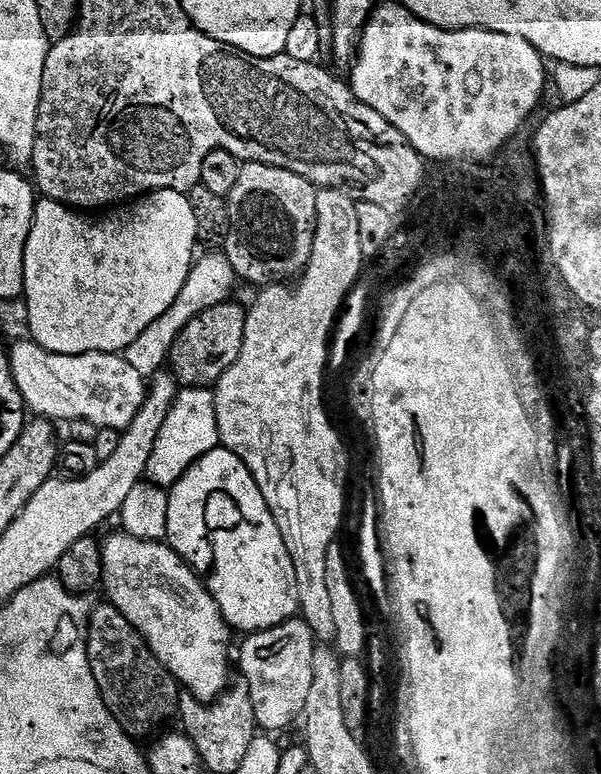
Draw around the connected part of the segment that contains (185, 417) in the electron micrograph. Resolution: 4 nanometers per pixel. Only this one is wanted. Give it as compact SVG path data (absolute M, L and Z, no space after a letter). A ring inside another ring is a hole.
M187 388L184 395L186 402L177 400L172 404L171 412L159 431L155 448L147 462L145 479L163 488L175 485L199 456L204 456L220 444L215 393L211 389Z

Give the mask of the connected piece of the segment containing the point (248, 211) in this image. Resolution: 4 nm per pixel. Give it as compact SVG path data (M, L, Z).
M248 162L241 167L238 186L234 186L231 196L227 197L232 229L222 245L230 266L241 281L249 280L255 286L267 286L295 281L303 273L308 263L312 237L316 235L317 191L316 185L306 178L278 166Z

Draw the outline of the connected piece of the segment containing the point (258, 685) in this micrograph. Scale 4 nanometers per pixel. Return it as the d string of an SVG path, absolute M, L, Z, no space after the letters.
M293 618L265 632L254 632L240 648L240 672L243 683L248 686L248 693L254 702L254 718L257 729L268 734L280 732L291 726L295 720L299 721L304 715L304 707L310 698L310 686L314 682L314 654L318 641L312 635L310 626L303 618Z

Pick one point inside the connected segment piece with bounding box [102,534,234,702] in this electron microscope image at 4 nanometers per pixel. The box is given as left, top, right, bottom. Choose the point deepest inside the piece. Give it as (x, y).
(148, 583)

